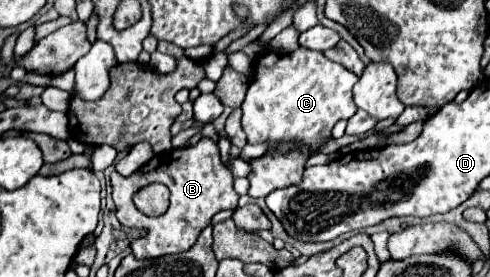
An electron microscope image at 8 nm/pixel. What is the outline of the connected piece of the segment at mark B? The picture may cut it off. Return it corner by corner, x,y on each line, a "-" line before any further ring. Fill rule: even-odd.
202,137
192,147
182,147
176,151
156,155
142,169
138,169
128,177
114,171
110,179
112,179
112,199
116,203
118,221
126,227
144,231
144,235
134,239
130,245
136,259
156,259
162,255
188,251
196,243
200,231
210,225
210,219
218,211
238,207
238,193
232,187
234,177
222,163
218,145
208,137
-
154,181
164,183
170,189
170,207
164,215
158,215
158,217
140,213
132,203
132,195
140,187

